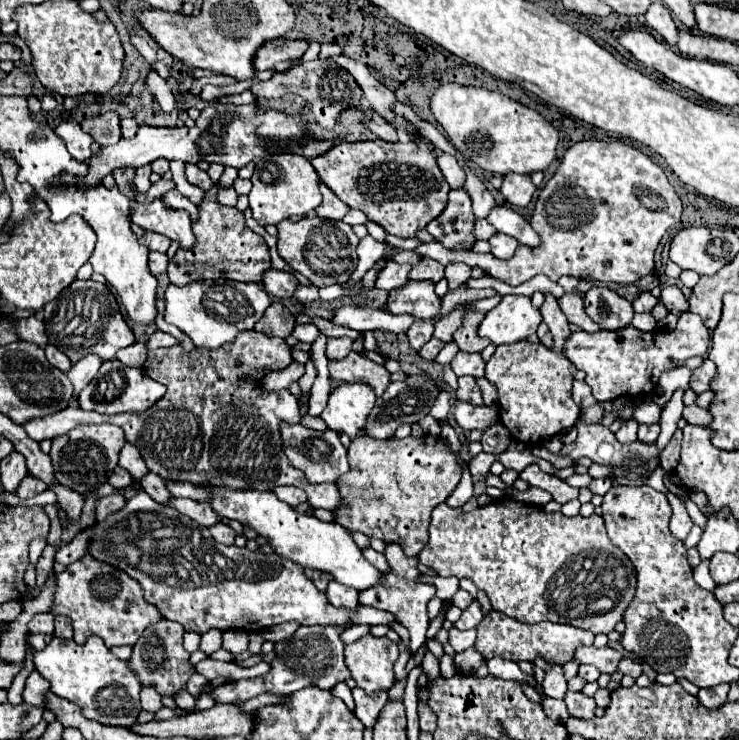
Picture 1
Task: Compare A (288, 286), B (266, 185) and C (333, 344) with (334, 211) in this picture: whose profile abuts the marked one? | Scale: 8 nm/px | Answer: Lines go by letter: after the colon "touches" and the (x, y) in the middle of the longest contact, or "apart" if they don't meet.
A: apart
B: touches (321, 198)
C: apart

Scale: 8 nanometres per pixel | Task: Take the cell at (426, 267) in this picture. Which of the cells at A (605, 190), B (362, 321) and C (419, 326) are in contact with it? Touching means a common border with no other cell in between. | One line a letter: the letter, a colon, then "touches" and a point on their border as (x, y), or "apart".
A: touches (434, 259)
B: apart
C: apart

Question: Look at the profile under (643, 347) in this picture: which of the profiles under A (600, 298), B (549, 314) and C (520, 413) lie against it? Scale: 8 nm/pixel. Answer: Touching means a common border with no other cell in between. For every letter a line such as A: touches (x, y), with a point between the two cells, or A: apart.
A: touches (616, 328)
B: touches (565, 343)
C: touches (567, 358)

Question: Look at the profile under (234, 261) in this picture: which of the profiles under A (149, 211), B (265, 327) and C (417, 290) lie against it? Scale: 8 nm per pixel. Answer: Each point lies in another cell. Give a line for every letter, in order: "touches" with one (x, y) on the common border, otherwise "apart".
A: touches (194, 238)
B: apart
C: apart

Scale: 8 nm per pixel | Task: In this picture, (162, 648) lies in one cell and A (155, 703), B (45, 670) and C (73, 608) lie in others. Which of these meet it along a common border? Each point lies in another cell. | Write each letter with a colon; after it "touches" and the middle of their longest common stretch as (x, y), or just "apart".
A: touches (154, 689)
B: touches (134, 674)
C: touches (145, 628)

